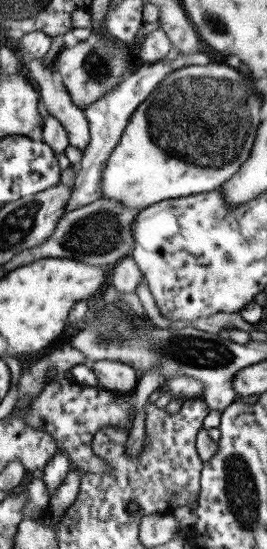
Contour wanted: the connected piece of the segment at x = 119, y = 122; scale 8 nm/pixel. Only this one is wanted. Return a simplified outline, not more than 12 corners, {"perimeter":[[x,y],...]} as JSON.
{"perimeter":[[206,53],[134,69],[86,108],[91,142],[67,211],[100,198],[100,178],[132,113],[166,74]]}

